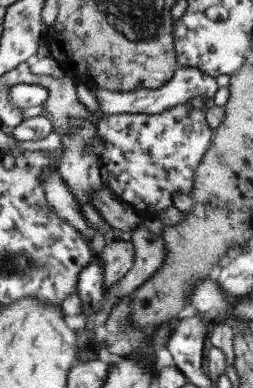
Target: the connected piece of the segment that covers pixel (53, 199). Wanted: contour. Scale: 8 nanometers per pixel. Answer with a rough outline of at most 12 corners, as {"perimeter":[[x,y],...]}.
{"perimeter":[[57,167],[40,174],[46,205],[54,215],[86,239],[90,256],[94,252],[94,233],[68,193]]}

